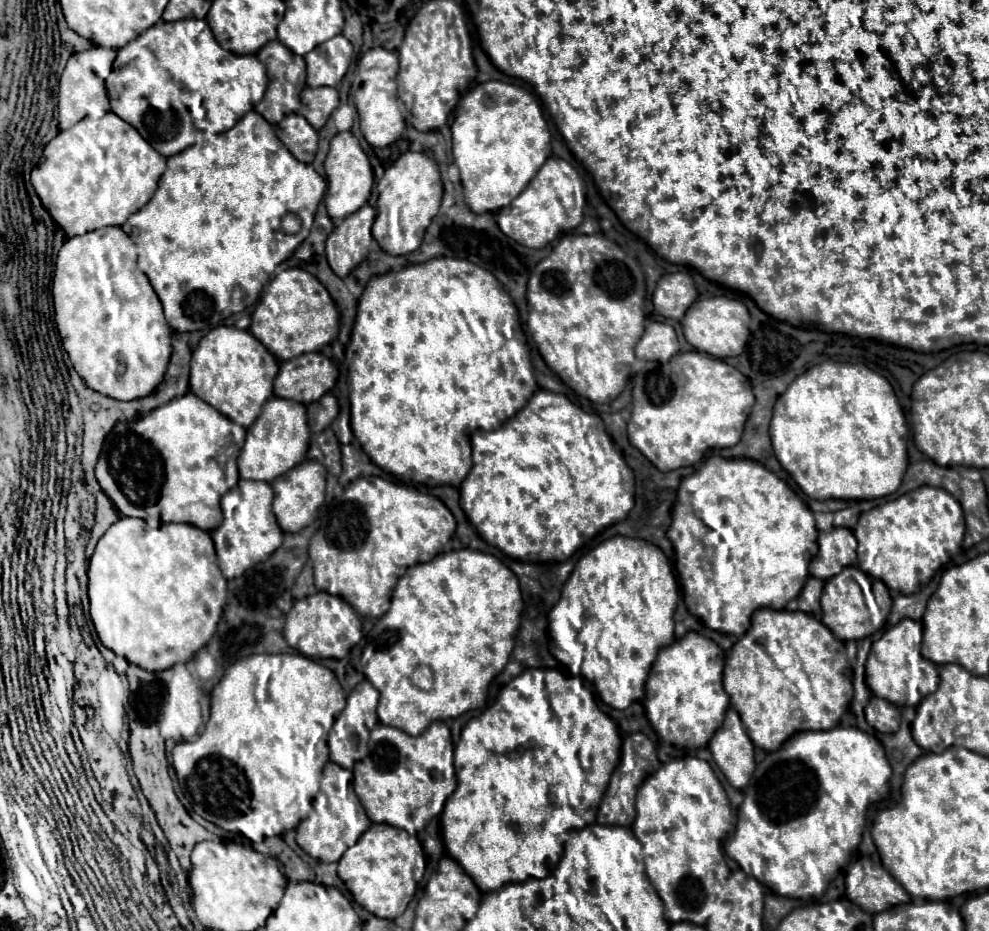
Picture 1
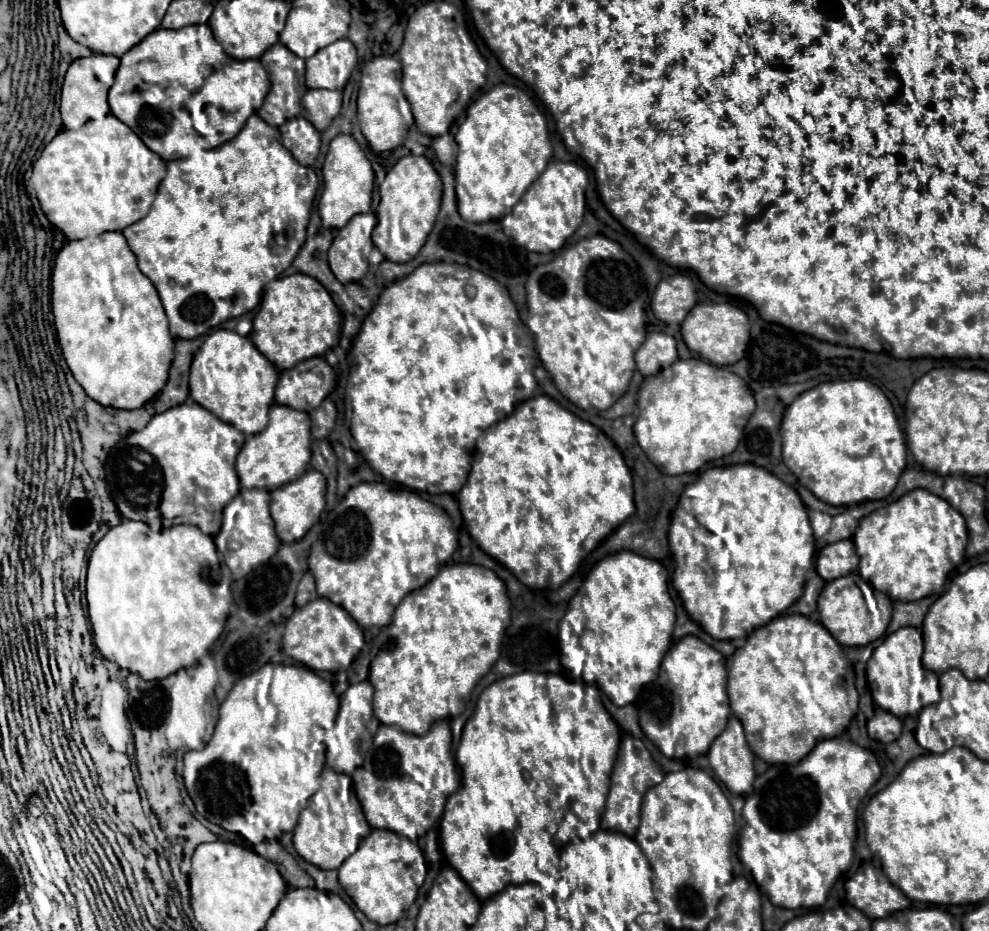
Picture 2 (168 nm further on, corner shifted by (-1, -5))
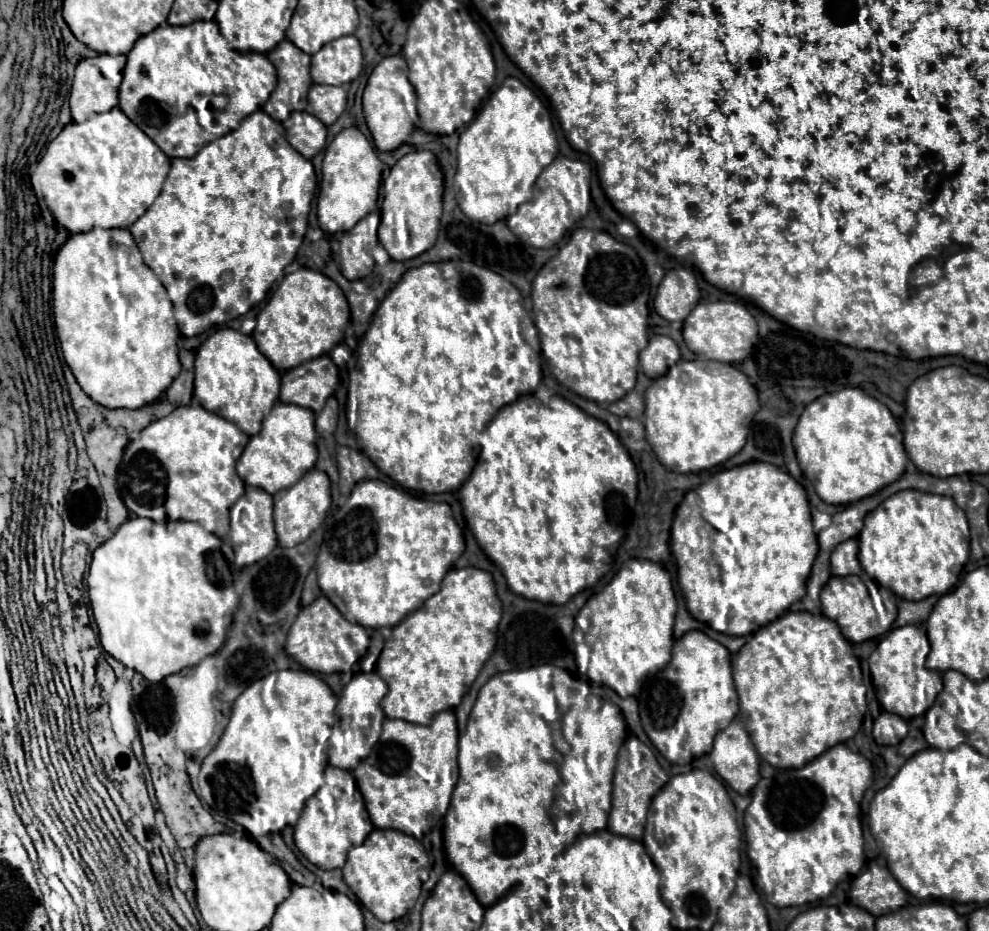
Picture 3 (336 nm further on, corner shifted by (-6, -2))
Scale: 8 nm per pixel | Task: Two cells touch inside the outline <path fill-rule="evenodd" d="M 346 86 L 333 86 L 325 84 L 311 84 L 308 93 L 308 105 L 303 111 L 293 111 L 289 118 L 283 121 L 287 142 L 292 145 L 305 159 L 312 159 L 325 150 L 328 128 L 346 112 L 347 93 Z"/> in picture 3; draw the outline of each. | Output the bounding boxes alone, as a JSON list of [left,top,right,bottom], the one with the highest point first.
[[304,84,347,126],[282,111,328,159]]

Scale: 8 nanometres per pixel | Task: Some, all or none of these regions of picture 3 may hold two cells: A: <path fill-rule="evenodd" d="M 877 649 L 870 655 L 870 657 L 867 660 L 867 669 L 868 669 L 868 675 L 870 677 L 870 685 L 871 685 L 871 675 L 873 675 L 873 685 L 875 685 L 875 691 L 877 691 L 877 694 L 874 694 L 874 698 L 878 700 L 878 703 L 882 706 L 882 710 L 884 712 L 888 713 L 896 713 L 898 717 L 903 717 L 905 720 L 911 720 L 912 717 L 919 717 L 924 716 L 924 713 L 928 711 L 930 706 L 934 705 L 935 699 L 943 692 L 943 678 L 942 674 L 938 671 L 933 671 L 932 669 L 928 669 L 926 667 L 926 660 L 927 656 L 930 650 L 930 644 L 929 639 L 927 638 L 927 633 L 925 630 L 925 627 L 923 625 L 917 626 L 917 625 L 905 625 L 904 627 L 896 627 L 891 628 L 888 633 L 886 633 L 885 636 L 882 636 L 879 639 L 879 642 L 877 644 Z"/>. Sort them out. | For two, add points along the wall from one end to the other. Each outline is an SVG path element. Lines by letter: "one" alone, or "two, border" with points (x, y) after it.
A: one

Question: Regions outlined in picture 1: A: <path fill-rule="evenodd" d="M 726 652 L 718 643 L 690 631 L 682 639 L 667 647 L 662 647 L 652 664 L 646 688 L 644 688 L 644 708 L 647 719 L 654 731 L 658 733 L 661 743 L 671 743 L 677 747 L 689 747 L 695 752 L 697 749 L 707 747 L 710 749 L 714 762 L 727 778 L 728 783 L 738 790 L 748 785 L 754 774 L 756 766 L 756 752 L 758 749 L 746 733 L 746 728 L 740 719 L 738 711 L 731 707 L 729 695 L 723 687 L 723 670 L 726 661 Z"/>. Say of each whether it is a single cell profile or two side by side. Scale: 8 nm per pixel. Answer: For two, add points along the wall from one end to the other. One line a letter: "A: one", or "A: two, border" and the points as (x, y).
A: two, border (730, 706), (725, 711), (722, 723), (710, 737), (708, 745)

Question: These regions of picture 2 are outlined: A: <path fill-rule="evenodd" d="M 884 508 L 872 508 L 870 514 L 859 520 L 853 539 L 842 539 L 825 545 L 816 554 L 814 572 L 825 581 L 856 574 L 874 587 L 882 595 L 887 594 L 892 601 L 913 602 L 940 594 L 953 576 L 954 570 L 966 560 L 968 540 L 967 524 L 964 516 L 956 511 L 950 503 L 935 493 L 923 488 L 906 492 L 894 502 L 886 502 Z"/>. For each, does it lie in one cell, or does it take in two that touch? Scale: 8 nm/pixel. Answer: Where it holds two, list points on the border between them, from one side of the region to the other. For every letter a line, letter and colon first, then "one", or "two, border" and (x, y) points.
A: two, border (853, 539), (855, 553), (858, 556), (857, 573)

